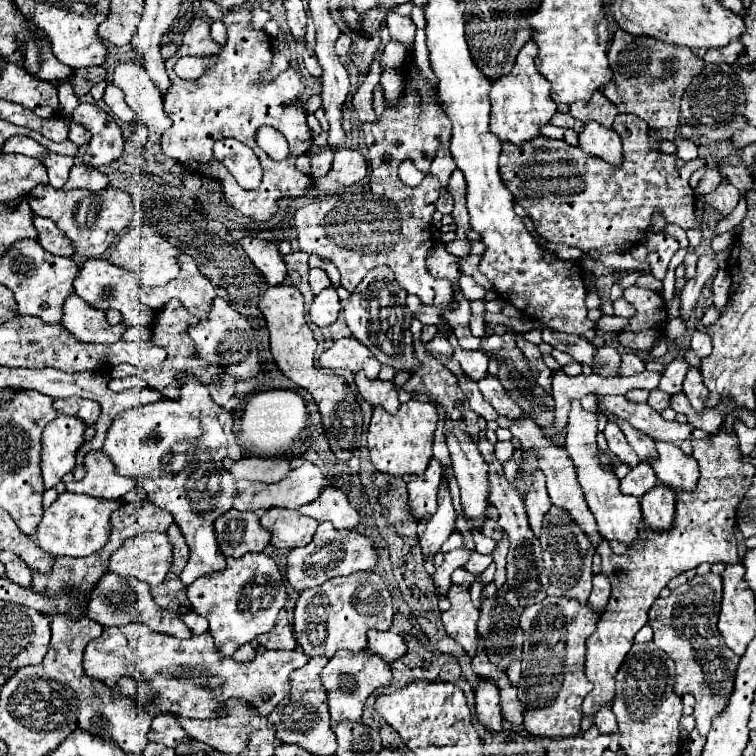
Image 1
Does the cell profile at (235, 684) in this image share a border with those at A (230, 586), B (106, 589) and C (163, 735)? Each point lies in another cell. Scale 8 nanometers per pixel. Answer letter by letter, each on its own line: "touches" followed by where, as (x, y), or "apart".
A: touches (216, 647)
B: touches (150, 629)
C: touches (162, 714)

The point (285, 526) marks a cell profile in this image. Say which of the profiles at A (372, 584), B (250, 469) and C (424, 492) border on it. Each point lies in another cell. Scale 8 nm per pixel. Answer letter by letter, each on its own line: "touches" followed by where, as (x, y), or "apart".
A: apart
B: apart
C: apart

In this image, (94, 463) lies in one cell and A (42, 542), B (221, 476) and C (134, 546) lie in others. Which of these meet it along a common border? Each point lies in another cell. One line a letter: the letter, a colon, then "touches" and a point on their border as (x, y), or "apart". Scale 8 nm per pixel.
A: touches (92, 495)
B: touches (115, 470)
C: apart

